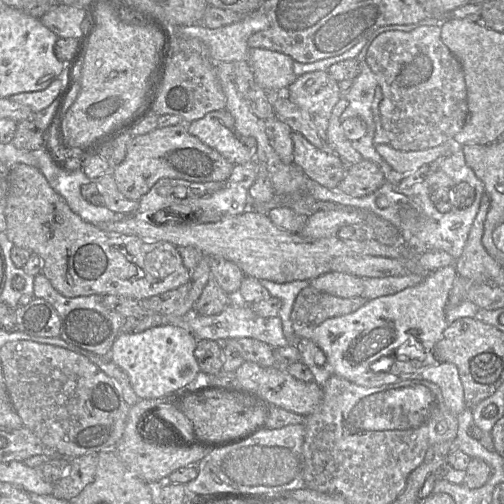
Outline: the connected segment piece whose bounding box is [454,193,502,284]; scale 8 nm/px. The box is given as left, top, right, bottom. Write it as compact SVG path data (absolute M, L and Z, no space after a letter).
M484 193L462 255L454 265L459 276L474 281L475 284L493 283L502 269L502 266L490 256L482 244L489 208L490 198L487 193Z

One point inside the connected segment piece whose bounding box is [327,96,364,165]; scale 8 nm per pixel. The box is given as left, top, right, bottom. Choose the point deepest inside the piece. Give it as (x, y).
(338, 143)

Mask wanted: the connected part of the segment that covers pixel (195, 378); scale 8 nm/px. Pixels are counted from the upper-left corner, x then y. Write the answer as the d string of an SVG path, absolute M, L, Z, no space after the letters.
M165 324L140 333L121 332L108 355L128 376L140 399L164 398L168 393L202 382L202 375L194 356L197 338L181 324Z

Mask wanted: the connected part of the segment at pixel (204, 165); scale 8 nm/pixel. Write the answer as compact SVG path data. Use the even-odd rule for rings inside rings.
M187 124L156 128L134 137L127 148L125 159L112 170L119 191L129 200L139 201L162 178L189 182L226 180L234 165L219 152L187 132Z

